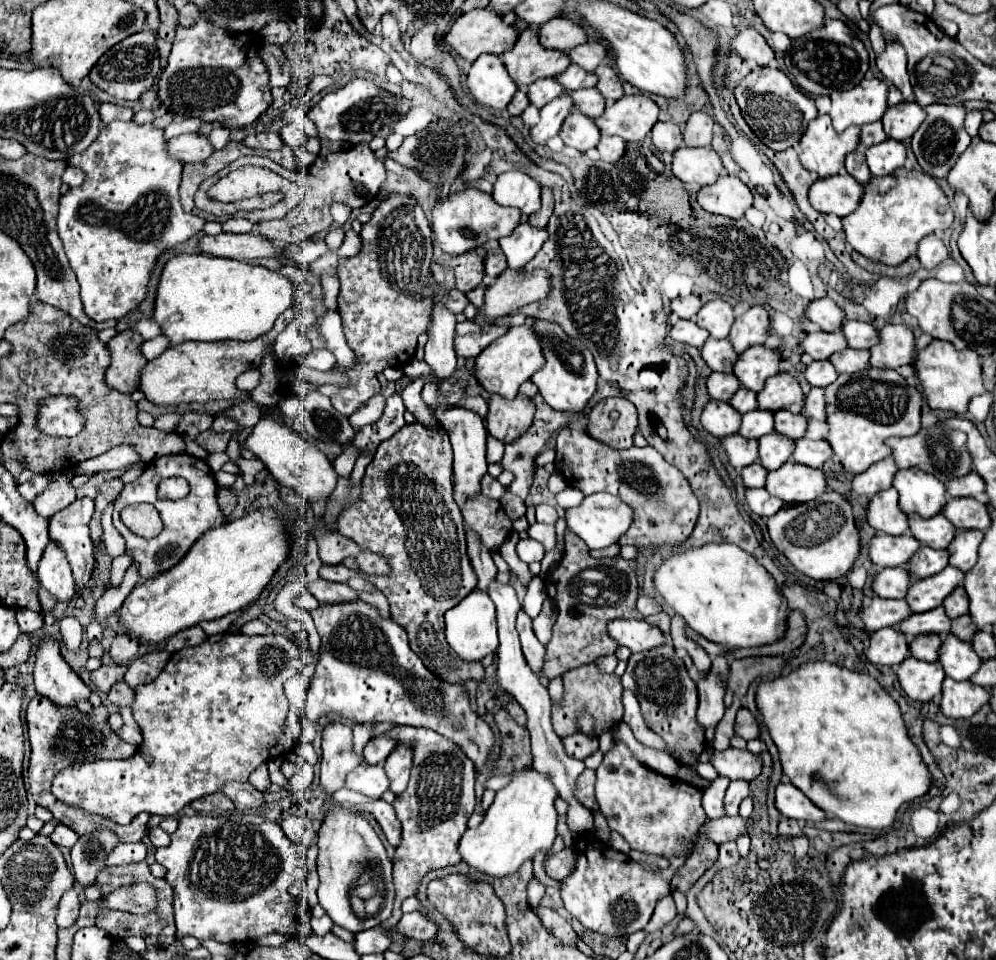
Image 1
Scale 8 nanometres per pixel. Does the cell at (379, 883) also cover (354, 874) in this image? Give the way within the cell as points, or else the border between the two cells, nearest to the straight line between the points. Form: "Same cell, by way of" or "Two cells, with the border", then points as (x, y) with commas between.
Same cell, by way of (374, 868)

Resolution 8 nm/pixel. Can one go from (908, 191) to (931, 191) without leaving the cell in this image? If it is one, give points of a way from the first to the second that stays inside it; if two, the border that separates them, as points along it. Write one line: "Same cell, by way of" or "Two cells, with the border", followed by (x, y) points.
Same cell, by way of (917, 189)

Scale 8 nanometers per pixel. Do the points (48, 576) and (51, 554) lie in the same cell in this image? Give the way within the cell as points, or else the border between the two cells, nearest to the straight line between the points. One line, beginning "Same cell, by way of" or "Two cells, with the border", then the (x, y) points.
Same cell, by way of (47, 565)

